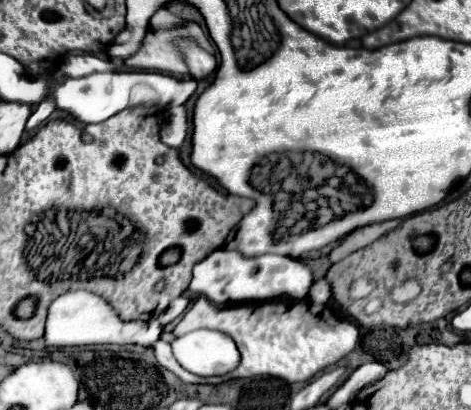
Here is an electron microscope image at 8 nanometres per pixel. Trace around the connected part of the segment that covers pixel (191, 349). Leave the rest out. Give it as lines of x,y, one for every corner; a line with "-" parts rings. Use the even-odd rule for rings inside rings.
195,330
175,338
171,348
175,360
197,376
223,376
241,362
233,338
211,338
211,330

